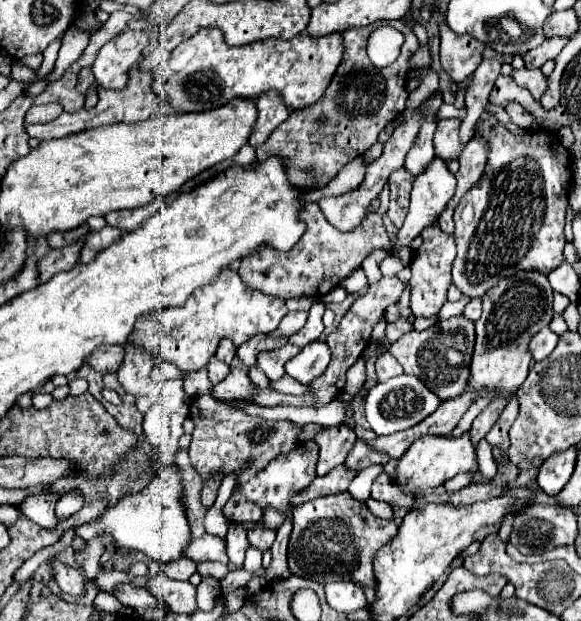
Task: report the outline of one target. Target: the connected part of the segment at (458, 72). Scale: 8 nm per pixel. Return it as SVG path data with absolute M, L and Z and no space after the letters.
M445 19L439 25L441 35L441 65L449 73L449 77L459 83L465 77L473 75L473 71L481 63L483 43L471 35L455 35L449 31Z

